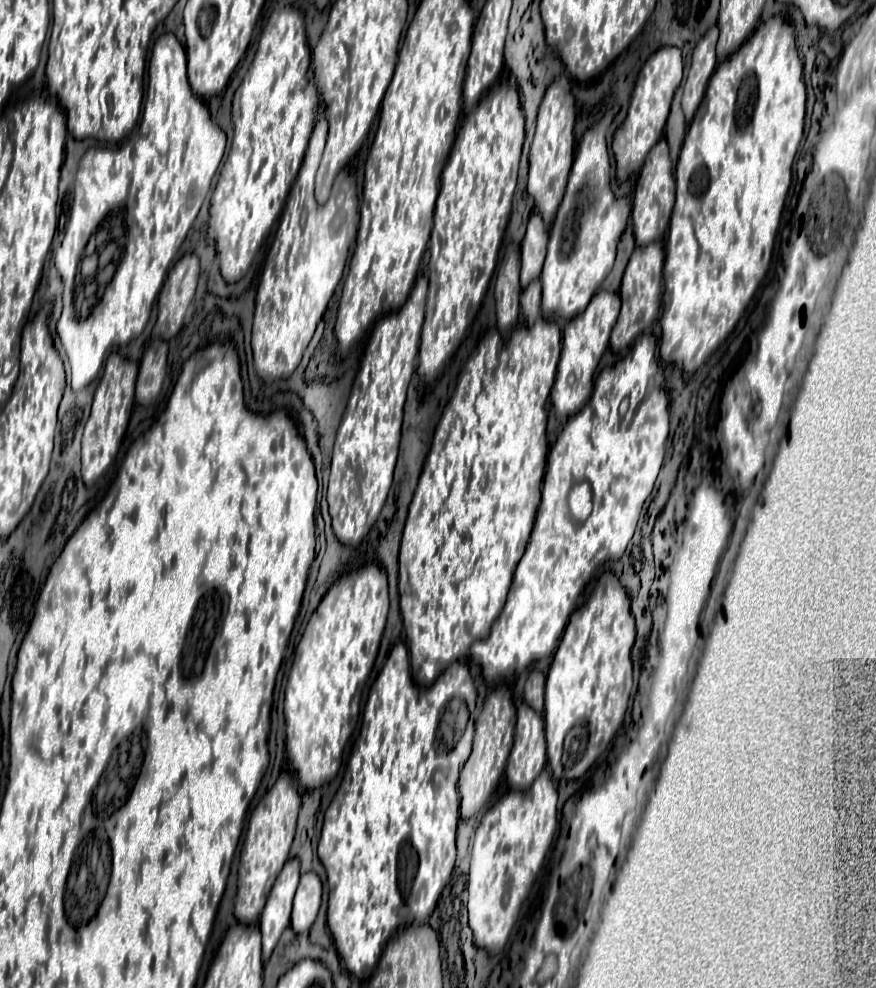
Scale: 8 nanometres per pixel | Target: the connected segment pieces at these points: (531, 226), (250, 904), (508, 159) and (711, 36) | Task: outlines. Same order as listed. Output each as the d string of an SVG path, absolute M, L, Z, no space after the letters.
M532 214L528 220L526 236L520 246L520 262L522 262L522 272L520 272L520 282L522 288L528 286L532 278L540 276L544 256L546 256L546 242L548 242L548 230L540 218L540 214Z
M282 772L276 784L266 792L266 796L252 810L248 820L248 830L240 852L240 864L238 864L238 892L236 892L236 906L234 906L234 916L238 918L240 924L258 922L266 896L278 872L282 870L284 862L288 860L290 844L296 832L298 810L300 810L300 792L294 786L292 778L286 772Z
M504 80L464 118L440 176L434 225L428 242L430 284L418 354L418 374L428 382L440 376L448 358L458 350L486 294L512 208L522 142L524 116L520 110L520 94L512 80Z
M712 26L702 40L696 44L692 52L692 66L688 72L688 80L684 84L684 96L682 96L682 110L686 114L686 120L690 122L708 84L708 78L712 76L716 68L716 40L718 40L718 28Z

